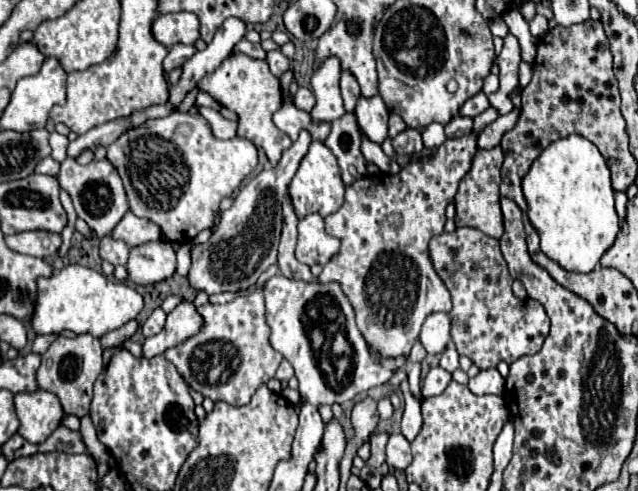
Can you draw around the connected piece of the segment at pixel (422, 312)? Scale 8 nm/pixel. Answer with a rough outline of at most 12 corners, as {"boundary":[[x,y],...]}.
{"boundary":[[477,134],[429,162],[369,174],[325,216],[365,342],[409,358],[451,298],[427,244],[471,168]]}

